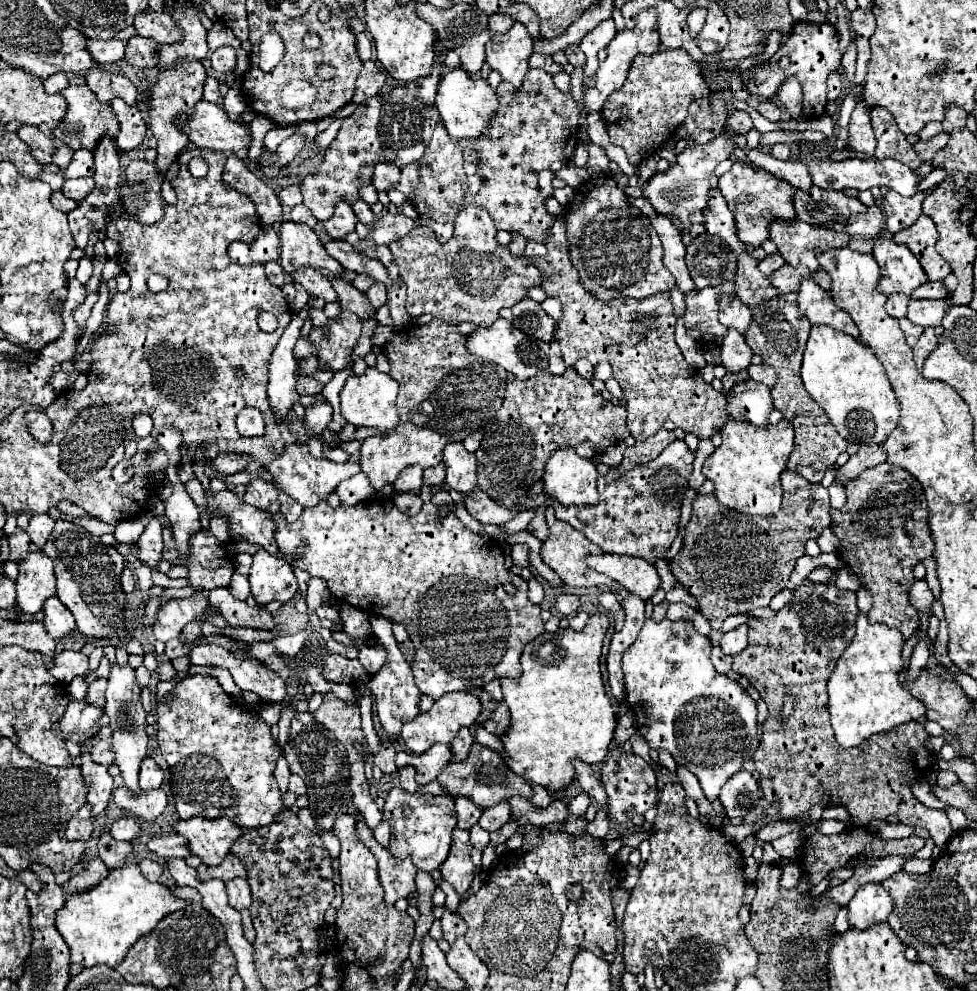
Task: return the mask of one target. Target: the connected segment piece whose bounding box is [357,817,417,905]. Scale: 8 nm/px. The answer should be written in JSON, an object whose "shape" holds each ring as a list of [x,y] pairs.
{"shape":[[[357,817],[357,831],[359,839],[375,853],[379,861],[379,879],[385,889],[385,903],[393,905],[397,899],[407,897],[411,891],[415,891],[417,867],[413,867],[413,863],[407,859],[395,859],[387,847],[381,847],[375,841],[373,831],[365,825],[363,817]]]}

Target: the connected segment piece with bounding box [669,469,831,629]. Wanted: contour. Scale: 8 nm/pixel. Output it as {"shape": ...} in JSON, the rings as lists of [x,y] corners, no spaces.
{"shape":[[[785,469],[783,481],[783,505],[773,517],[741,517],[735,511],[721,507],[713,495],[697,495],[693,501],[693,515],[685,527],[683,547],[675,559],[669,561],[671,573],[683,583],[683,587],[697,599],[699,613],[711,623],[713,629],[721,629],[721,623],[729,615],[747,613],[759,607],[767,607],[769,601],[787,585],[789,575],[795,569],[795,561],[805,555],[805,543],[817,539],[825,527],[829,527],[829,493],[821,484],[805,481],[799,473]]]}

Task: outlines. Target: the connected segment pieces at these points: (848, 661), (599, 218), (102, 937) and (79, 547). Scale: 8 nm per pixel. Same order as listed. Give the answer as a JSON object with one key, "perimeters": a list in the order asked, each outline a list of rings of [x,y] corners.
{"perimeters":[[[[857,613],[855,637],[845,647],[827,683],[827,709],[835,739],[841,747],[857,747],[871,735],[893,731],[895,727],[925,715],[925,705],[897,681],[897,673],[903,669],[901,649],[903,635],[899,629],[891,629],[883,623],[869,623],[867,613]]],[[[609,175],[589,177],[575,189],[575,199],[567,205],[567,241],[569,241],[569,257],[573,267],[579,271],[583,287],[599,297],[601,301],[611,301],[617,297],[635,297],[643,299],[659,291],[669,291],[675,285],[671,271],[663,265],[661,255],[663,247],[659,241],[657,231],[649,223],[649,219],[641,211],[633,211],[631,205],[625,201],[623,189]]],[[[129,861],[125,867],[109,869],[109,875],[95,887],[69,893],[65,907],[57,911],[55,925],[71,949],[71,963],[81,967],[95,967],[101,963],[117,967],[139,937],[151,933],[167,913],[181,907],[181,899],[173,897],[165,885],[147,881],[137,861]]],[[[63,519],[55,521],[43,553],[55,563],[55,595],[73,613],[79,633],[89,639],[111,637],[119,641],[115,645],[125,645],[125,593],[121,591],[119,583],[121,569],[125,567],[125,557],[111,545],[103,545],[101,539],[97,535],[91,535],[85,527]]]]}

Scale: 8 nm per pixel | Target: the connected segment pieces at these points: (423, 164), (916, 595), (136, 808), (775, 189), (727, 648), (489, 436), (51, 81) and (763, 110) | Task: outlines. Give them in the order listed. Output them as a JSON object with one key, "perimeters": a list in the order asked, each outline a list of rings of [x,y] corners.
{"perimeters":[[[[531,69],[525,79],[531,79],[531,89],[513,89],[511,83],[497,87],[499,109],[485,135],[473,141],[451,141],[445,127],[437,125],[423,157],[401,167],[397,189],[417,209],[421,225],[435,231],[439,243],[451,239],[453,219],[467,205],[485,207],[498,230],[519,231],[527,239],[545,243],[553,217],[545,211],[537,175],[543,169],[557,171],[571,163],[583,113],[571,91],[557,91],[547,71]]],[[[915,579],[911,589],[909,589],[909,603],[919,611],[921,615],[921,631],[927,629],[927,621],[929,621],[929,613],[931,613],[931,605],[933,605],[933,595],[931,589],[927,587],[925,579]]],[[[119,787],[112,794],[112,799],[120,808],[127,809],[141,821],[155,821],[167,807],[167,795],[163,789],[131,793],[129,787]]],[[[737,159],[733,167],[725,175],[721,175],[719,191],[725,197],[729,211],[733,211],[735,215],[737,235],[745,245],[759,247],[769,237],[769,223],[773,219],[795,219],[795,209],[793,209],[795,187],[789,187],[789,183],[785,183],[783,179],[769,175],[769,171],[755,169],[745,161]]],[[[739,625],[737,629],[733,629],[733,631],[729,631],[729,633],[723,633],[723,639],[721,639],[721,649],[723,649],[723,653],[727,653],[727,655],[737,655],[737,653],[741,653],[747,645],[749,645],[749,641],[747,641],[747,625]]],[[[567,367],[565,375],[541,371],[527,381],[507,375],[503,405],[485,425],[481,447],[475,451],[479,487],[507,509],[539,507],[545,503],[545,495],[527,499],[525,493],[541,479],[551,453],[559,447],[573,447],[581,457],[593,459],[609,445],[629,437],[625,421],[625,407],[607,401],[575,367]]],[[[55,73],[55,75],[51,75],[51,77],[47,77],[43,81],[43,87],[45,87],[47,93],[59,93],[67,85],[69,85],[69,81],[67,81],[67,75],[65,73]]],[[[761,101],[759,103],[759,107],[757,107],[757,111],[765,117],[765,119],[769,119],[769,121],[779,121],[781,117],[779,117],[779,107],[775,105],[775,103],[771,103],[771,101]]]]}

